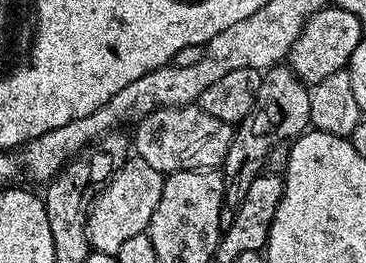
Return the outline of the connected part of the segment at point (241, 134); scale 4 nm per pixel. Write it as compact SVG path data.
M276 66L262 73L263 81L257 90L257 98L253 102L253 110L235 128L233 146L229 146L227 163L223 165L223 209L219 219L220 229L233 226L235 208L241 206L245 199L245 190L264 171L267 155L273 146L283 141L294 141L295 137L308 131L309 88L287 66Z

